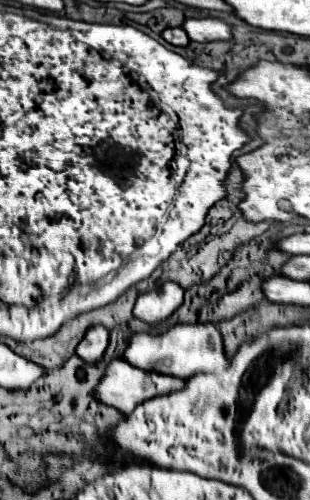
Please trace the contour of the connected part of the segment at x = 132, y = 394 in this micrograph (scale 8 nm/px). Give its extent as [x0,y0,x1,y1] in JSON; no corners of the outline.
[94,359,184,415]

